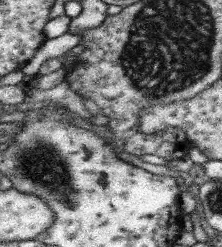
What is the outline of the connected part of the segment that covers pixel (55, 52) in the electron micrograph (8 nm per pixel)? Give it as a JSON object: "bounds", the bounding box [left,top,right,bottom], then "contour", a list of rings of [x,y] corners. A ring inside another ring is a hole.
{"bounds":[21,33,82,76],"contour":[[[70,33],[60,36],[60,38],[48,38],[48,42],[40,48],[40,52],[21,68],[22,72],[27,76],[38,74],[44,63],[52,58],[62,58],[70,49],[80,44],[81,41],[82,36]]]}

